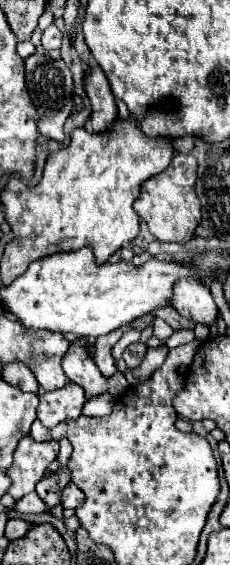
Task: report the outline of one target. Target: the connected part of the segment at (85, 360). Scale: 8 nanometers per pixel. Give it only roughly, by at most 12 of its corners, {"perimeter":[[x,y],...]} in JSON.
{"perimeter":[[88,340],[72,342],[62,368],[84,388],[86,400],[128,388],[124,374],[104,378],[86,352]]}

